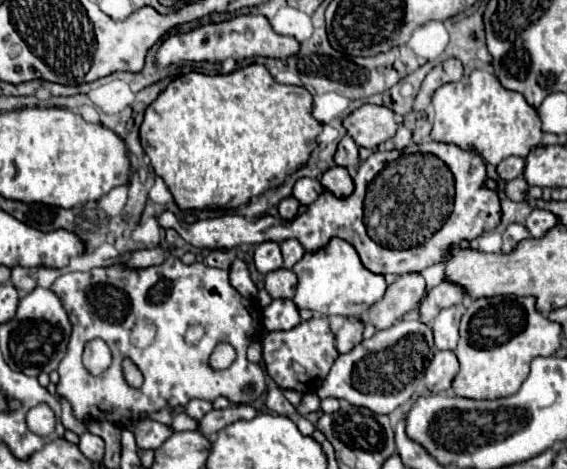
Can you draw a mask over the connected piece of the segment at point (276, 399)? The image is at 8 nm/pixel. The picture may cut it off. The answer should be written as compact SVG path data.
M270 386L268 388L268 396L266 396L266 406L282 416L292 416L296 412L296 408L286 400L286 396L282 394L282 390L278 386Z

